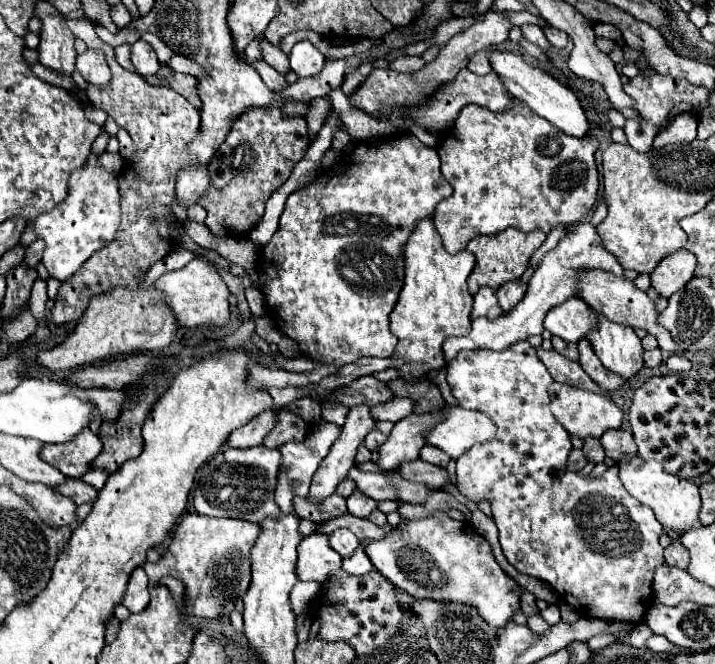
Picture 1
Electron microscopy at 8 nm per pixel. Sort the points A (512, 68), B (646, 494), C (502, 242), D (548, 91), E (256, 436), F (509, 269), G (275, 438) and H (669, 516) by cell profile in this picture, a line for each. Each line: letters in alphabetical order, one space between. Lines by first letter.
A D
B H
C F
E
G

